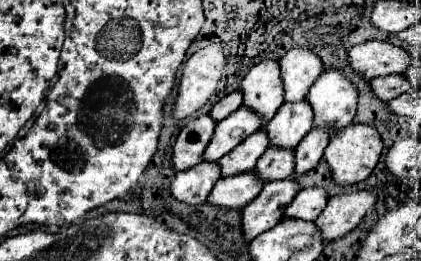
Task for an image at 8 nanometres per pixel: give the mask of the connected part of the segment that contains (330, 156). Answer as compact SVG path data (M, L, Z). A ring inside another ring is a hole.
M352 123L348 125L348 129L344 129L344 133L340 133L340 137L336 141L330 141L326 151L324 151L324 159L330 165L332 171L332 179L336 185L356 185L364 179L368 179L368 175L372 173L372 169L376 167L378 159L382 153L382 139L378 135L378 131L370 125L360 125L360 123Z

